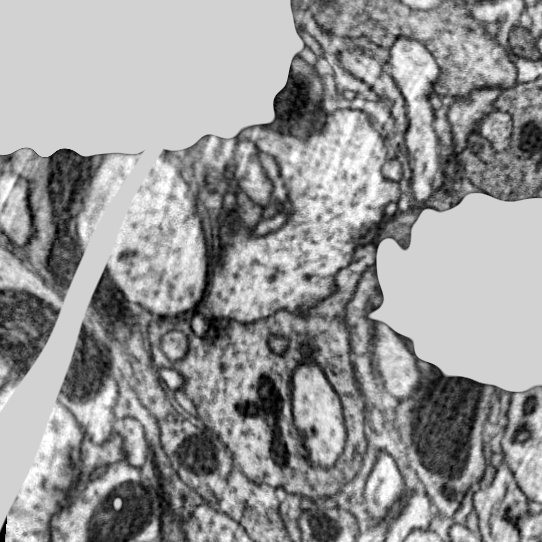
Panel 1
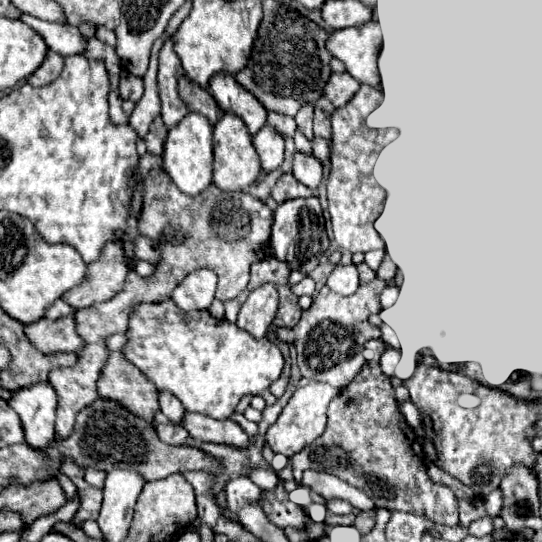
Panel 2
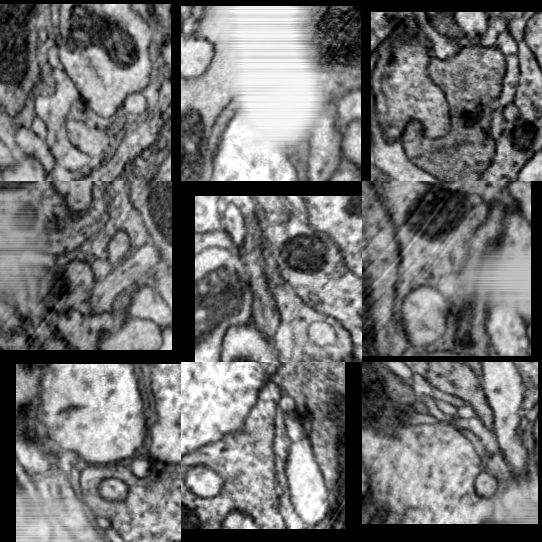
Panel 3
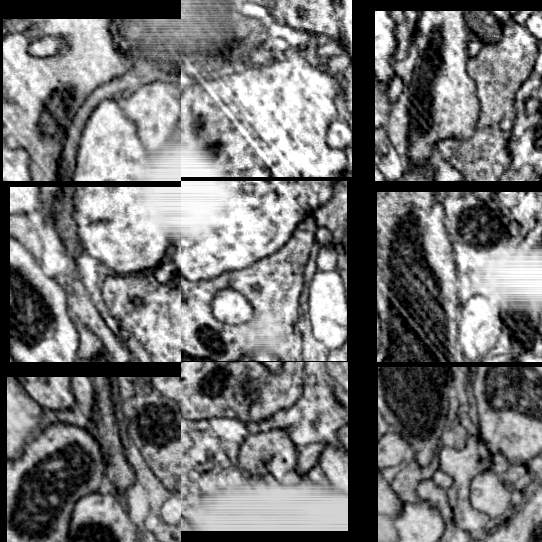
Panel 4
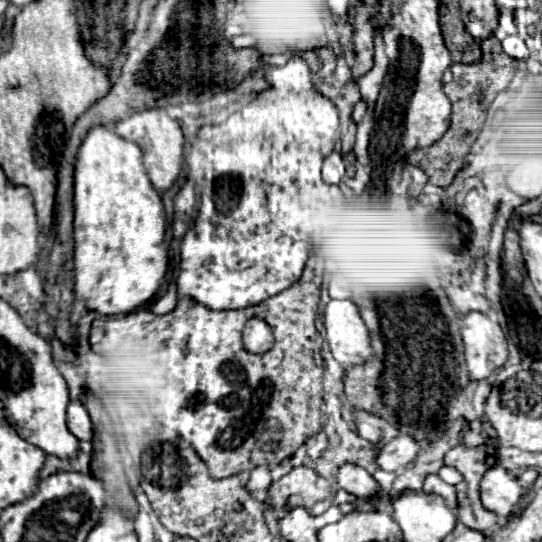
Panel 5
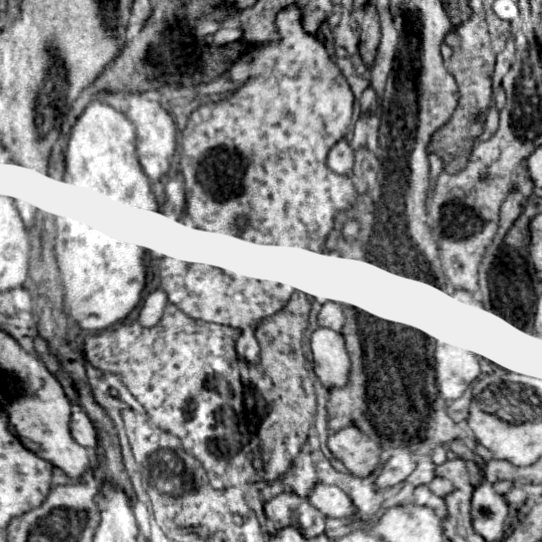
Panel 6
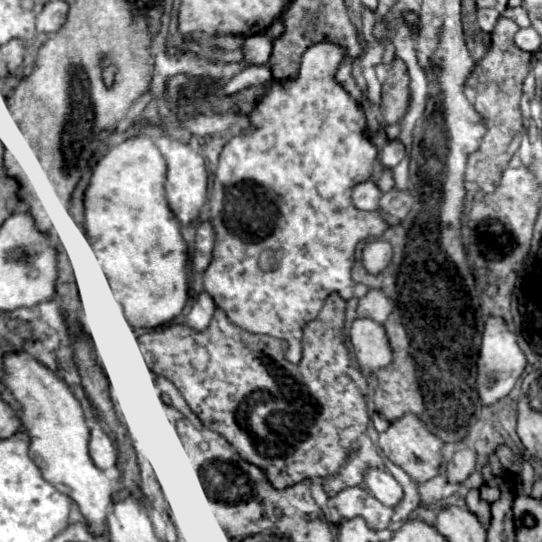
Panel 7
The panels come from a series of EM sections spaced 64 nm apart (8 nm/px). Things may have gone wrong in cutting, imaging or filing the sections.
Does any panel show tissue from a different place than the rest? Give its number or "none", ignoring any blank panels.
2

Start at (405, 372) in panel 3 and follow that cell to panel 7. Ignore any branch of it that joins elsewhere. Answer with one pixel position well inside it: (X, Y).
(252, 76)

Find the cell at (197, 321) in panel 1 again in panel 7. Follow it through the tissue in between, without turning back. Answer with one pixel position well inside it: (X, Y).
(201, 315)

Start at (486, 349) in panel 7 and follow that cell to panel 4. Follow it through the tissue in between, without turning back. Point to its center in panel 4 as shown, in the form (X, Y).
(481, 325)

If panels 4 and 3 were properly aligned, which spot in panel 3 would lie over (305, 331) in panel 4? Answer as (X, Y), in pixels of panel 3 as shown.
(282, 501)

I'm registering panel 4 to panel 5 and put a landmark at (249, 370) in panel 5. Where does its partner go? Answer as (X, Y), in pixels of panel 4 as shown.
(225, 337)

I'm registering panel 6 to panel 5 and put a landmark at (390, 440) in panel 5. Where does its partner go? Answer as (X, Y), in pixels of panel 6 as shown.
(378, 465)

